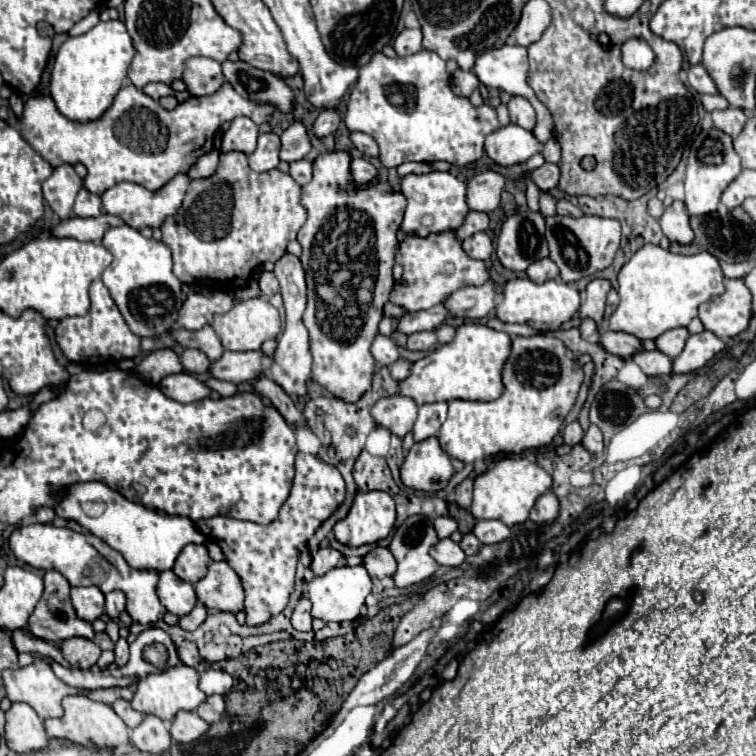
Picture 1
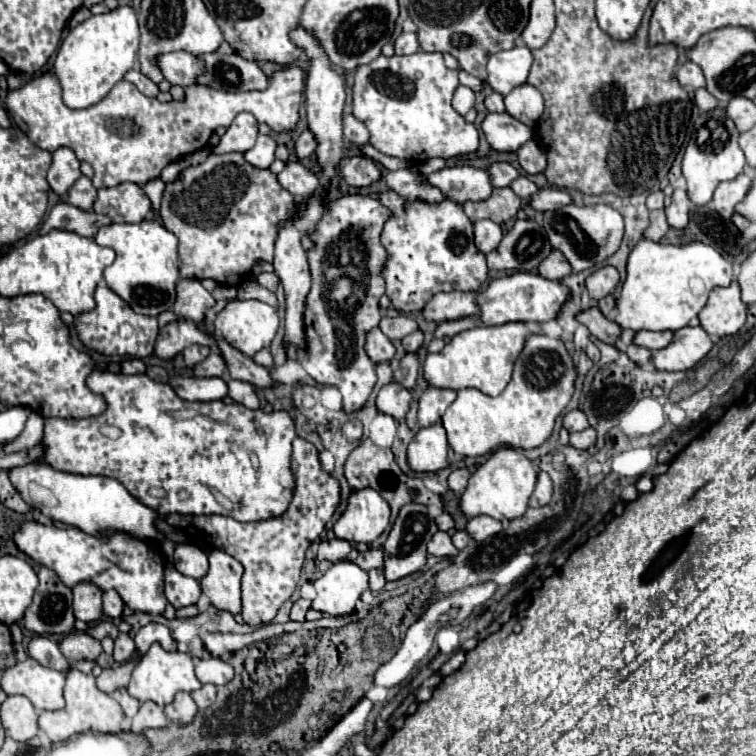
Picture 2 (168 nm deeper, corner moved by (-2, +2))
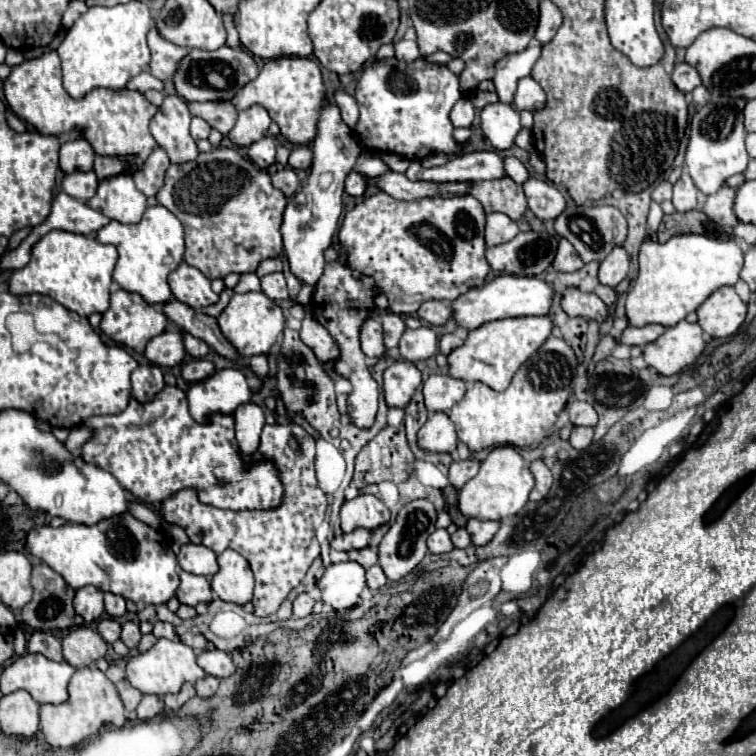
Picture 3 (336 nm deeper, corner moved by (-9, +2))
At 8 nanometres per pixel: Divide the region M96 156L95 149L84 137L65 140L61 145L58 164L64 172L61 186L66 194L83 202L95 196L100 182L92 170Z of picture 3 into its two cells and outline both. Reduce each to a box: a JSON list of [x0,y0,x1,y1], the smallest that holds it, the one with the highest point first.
[[58,137,95,174],[62,169,100,202]]

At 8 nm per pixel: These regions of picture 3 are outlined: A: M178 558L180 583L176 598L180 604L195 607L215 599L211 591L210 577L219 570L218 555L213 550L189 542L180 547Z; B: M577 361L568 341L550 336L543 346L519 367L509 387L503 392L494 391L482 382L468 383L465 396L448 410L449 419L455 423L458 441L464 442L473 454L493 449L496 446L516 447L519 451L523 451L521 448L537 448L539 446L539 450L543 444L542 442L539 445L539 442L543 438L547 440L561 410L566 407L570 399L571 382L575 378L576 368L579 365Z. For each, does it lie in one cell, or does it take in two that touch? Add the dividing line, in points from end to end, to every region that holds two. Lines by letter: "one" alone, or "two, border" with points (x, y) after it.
A: two, border (179, 570), (205, 575), (209, 579)
B: one

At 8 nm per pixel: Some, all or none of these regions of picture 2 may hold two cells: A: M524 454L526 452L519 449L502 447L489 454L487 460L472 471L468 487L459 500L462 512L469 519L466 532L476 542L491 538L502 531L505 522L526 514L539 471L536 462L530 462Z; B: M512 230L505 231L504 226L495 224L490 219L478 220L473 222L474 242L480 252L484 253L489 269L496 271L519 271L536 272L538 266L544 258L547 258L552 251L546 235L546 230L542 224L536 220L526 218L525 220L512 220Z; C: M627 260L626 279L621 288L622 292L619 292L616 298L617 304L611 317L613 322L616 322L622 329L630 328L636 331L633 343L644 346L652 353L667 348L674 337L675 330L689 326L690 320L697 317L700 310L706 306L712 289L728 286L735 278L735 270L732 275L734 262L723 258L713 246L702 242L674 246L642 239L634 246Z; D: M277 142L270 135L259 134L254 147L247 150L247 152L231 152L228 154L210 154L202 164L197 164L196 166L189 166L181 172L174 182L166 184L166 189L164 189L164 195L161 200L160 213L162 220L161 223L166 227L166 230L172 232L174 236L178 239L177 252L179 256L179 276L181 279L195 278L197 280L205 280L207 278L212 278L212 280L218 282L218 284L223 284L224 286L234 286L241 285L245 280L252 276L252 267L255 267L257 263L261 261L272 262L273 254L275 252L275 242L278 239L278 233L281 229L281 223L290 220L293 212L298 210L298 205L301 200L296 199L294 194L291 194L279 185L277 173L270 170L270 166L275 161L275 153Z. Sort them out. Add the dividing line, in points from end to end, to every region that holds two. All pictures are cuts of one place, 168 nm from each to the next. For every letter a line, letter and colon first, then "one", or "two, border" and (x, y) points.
A: two, border (468, 518), (484, 514), (504, 522)
B: two, border (504, 230), (499, 244), (485, 255)
C: two, border (673, 331), (669, 329), (642, 329), (636, 332)
D: two, border (243, 152), (243, 156), (251, 165), (268, 169)

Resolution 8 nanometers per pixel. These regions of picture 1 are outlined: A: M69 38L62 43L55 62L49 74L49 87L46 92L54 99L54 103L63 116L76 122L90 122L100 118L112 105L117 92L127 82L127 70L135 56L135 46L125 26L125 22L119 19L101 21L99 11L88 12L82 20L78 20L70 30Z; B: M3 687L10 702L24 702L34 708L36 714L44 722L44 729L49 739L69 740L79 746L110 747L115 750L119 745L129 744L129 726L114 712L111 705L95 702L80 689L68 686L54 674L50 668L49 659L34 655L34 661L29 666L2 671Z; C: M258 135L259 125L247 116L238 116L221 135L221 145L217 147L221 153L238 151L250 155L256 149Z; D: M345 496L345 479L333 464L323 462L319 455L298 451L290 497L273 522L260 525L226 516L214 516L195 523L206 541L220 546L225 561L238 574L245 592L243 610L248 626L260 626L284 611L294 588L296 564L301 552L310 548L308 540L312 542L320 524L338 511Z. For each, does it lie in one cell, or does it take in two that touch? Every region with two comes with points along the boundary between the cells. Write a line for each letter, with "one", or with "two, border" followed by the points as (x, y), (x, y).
A: two, border (101, 21), (98, 21), (90, 29), (79, 35), (69, 36)
B: two, border (81, 692), (68, 694), (60, 702), (62, 714), (59, 717), (47, 717), (43, 720)
C: one
D: one

